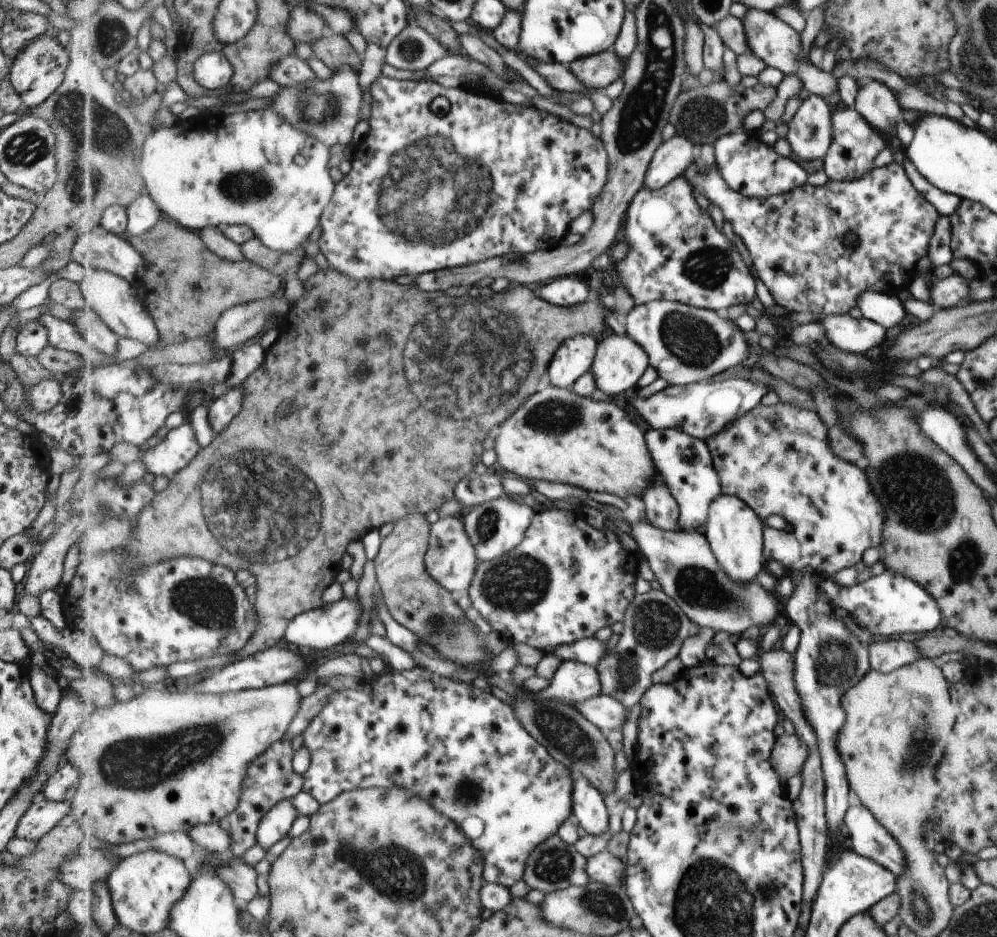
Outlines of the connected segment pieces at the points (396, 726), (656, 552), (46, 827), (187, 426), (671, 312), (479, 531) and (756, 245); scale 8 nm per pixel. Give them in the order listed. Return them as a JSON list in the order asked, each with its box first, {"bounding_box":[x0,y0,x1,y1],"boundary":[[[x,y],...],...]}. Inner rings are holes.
[{"bounding_box":[302,667,574,887],"boundary":[[[415,667],[408,671],[394,671],[387,675],[379,675],[373,682],[365,682],[360,691],[349,689],[333,693],[325,708],[313,719],[313,722],[305,729],[302,734],[304,737],[304,746],[311,754],[309,768],[304,775],[304,790],[312,794],[321,805],[334,801],[340,794],[355,789],[368,789],[373,787],[383,787],[389,789],[392,786],[400,786],[407,790],[426,798],[436,809],[452,818],[457,824],[465,822],[467,818],[477,816],[483,821],[485,826],[481,837],[473,840],[474,846],[484,854],[486,858],[486,870],[484,878],[486,882],[497,883],[512,887],[517,882],[523,880],[525,869],[527,868],[530,854],[542,845],[545,841],[558,834],[559,829],[569,820],[572,820],[574,814],[574,787],[571,770],[555,760],[551,756],[550,750],[539,744],[535,740],[522,720],[513,712],[509,704],[499,700],[491,694],[491,691],[485,690],[485,685],[476,682],[459,682],[447,675],[433,673],[423,667]]]},{"bounding_box":[628,520,779,637],"boundary":[[[647,520],[628,522],[632,536],[636,540],[639,550],[643,552],[647,559],[661,588],[678,602],[683,612],[689,616],[696,627],[709,627],[715,632],[725,630],[730,637],[734,637],[745,632],[751,626],[753,628],[757,626],[762,630],[764,626],[769,626],[769,624],[775,622],[775,618],[779,614],[775,598],[769,592],[765,592],[761,585],[755,581],[737,582],[735,579],[732,579],[718,561],[711,548],[709,539],[703,531],[664,531],[651,525]]]},{"bounding_box":[14,797,70,840],"boundary":[[[38,797],[31,801],[27,810],[19,817],[14,836],[25,840],[39,840],[70,812],[70,801],[50,801]]]},{"bounding_box":[143,419,202,479],"boundary":[[[190,419],[176,429],[171,429],[157,445],[147,450],[143,462],[154,477],[172,479],[199,454],[202,444]]]},{"bounding_box":[626,301,747,385],"boundary":[[[655,301],[644,305],[636,305],[636,307],[626,317],[626,332],[631,335],[638,343],[641,343],[650,355],[650,365],[655,368],[658,376],[666,380],[669,385],[693,385],[701,381],[711,381],[721,373],[725,373],[729,369],[735,370],[737,367],[741,367],[745,358],[747,358],[747,332],[741,331],[741,328],[737,326],[734,320],[730,320],[724,315],[724,312],[714,311],[713,309],[700,309],[682,302],[677,301]]]},{"bounding_box":[463,494,536,562],"boundary":[[[506,494],[463,513],[467,532],[470,534],[471,542],[474,542],[476,546],[478,560],[480,562],[492,561],[516,549],[523,542],[535,513],[536,510],[532,506],[515,502],[510,495]]]},{"bounding_box":[683,161,940,316],"boundary":[[[894,161],[878,168],[871,168],[861,178],[851,179],[848,181],[834,181],[827,179],[821,186],[811,186],[803,183],[800,187],[788,190],[783,194],[769,195],[767,198],[747,198],[747,195],[732,189],[727,181],[722,177],[716,164],[713,164],[706,174],[699,174],[697,168],[691,165],[683,177],[687,177],[695,188],[701,189],[707,199],[713,201],[717,206],[723,209],[726,220],[732,225],[733,231],[739,236],[745,244],[746,249],[751,256],[751,264],[754,266],[754,274],[763,282],[769,294],[774,298],[776,306],[781,306],[787,314],[793,312],[812,312],[822,316],[824,315],[845,315],[853,306],[856,306],[860,294],[865,291],[875,291],[888,295],[897,295],[899,288],[905,288],[909,282],[909,274],[915,268],[915,262],[921,257],[926,256],[928,242],[933,234],[935,221],[940,217],[938,211],[927,198],[917,190],[910,182],[903,166]],[[850,233],[854,237],[854,243],[849,246],[844,243],[844,238]]]}]

